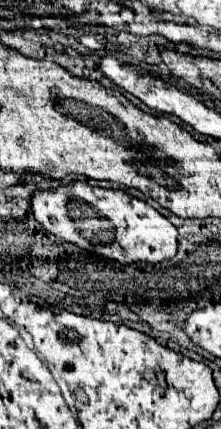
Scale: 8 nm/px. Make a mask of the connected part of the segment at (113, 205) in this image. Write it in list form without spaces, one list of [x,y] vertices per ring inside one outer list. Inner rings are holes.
[[[76,181],[70,187],[58,187],[48,193],[36,191],[32,197],[32,211],[36,221],[48,233],[70,241],[84,251],[92,251],[120,263],[160,263],[172,259],[178,251],[176,227],[154,207],[124,191],[90,187],[88,183]]]

